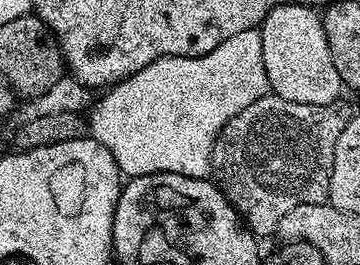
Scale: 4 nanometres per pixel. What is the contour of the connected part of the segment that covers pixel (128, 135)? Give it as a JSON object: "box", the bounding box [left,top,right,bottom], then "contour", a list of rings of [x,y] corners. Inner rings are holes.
{"box":[90,29,269,178],"contour":[[[259,29],[238,32],[238,36],[218,44],[214,52],[197,58],[159,58],[134,72],[134,76],[105,89],[92,110],[92,118],[90,114],[90,134],[114,156],[121,175],[128,178],[157,172],[208,178],[212,173],[212,149],[222,127],[269,90]]]}

